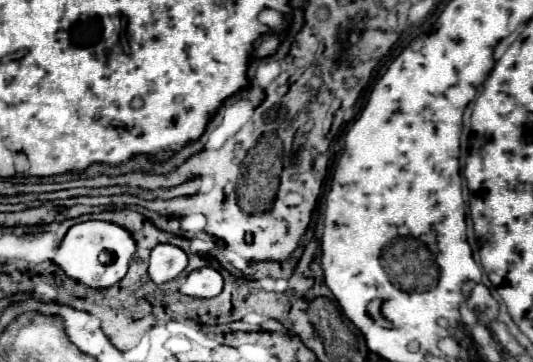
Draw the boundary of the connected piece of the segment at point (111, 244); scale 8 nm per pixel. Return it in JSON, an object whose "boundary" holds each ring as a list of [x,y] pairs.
{"boundary":[[[90,220],[90,222],[76,224],[66,232],[52,262],[60,270],[64,270],[64,274],[68,278],[72,278],[84,286],[102,290],[102,288],[114,286],[116,282],[120,282],[126,276],[134,250],[136,250],[134,238],[130,238],[130,234],[126,230],[122,230],[120,226],[108,224],[108,222]]]}

